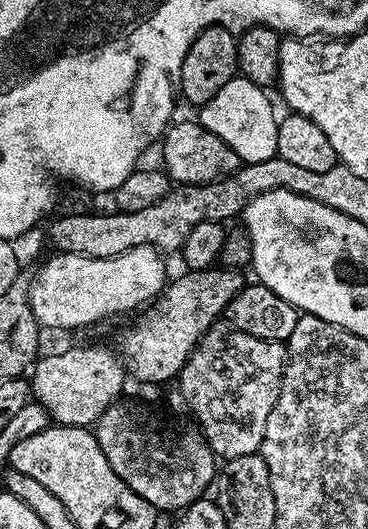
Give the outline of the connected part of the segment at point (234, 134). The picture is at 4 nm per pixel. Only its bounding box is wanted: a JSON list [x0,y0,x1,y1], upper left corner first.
[198,77,279,163]

